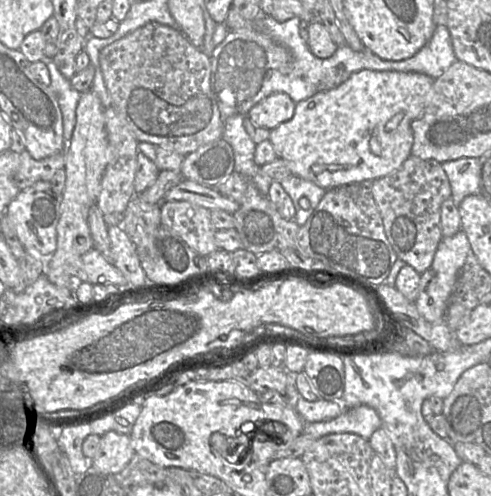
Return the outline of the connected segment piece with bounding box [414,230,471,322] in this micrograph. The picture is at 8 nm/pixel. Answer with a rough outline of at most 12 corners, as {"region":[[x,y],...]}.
{"region":[[462,230],[443,237],[421,274],[414,301],[427,321],[443,320],[470,252]]}

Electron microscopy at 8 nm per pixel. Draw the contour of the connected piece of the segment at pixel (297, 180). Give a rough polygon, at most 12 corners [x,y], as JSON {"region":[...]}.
{"region":[[296,175],[280,184],[294,202],[302,226],[326,189]]}

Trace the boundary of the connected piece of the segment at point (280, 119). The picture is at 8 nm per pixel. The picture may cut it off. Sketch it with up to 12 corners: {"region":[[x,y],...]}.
{"region":[[278,92],[254,105],[246,116],[272,130],[293,117],[288,94]]}

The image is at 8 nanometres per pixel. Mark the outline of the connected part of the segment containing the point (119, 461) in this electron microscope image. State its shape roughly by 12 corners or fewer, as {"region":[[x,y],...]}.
{"region":[[129,434],[101,436],[92,466],[121,472],[135,455]]}

